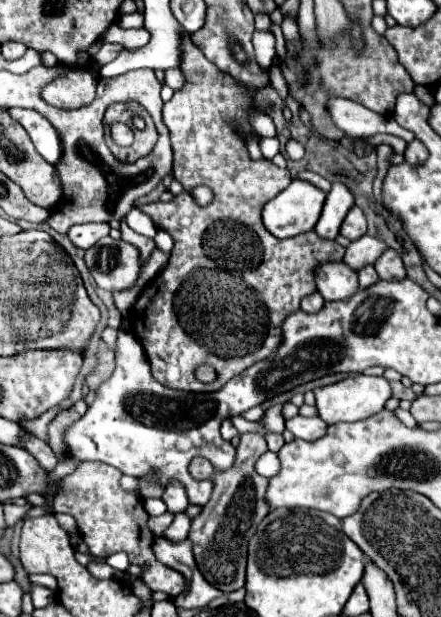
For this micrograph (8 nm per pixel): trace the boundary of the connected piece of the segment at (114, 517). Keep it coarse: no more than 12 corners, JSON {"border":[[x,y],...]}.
{"border":[[77,463],[55,511],[91,553],[125,551],[151,591],[187,581],[153,555],[149,515],[107,463]]}

